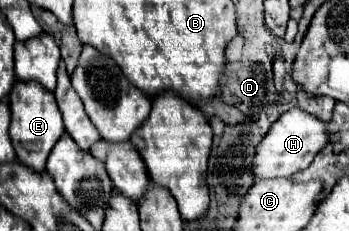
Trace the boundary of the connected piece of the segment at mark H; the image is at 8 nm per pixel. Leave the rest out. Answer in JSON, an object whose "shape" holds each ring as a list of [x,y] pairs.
{"shape":[[[289,109],[283,113],[269,129],[265,139],[259,143],[255,161],[253,161],[253,173],[257,179],[269,179],[269,177],[291,177],[293,173],[305,169],[311,165],[313,157],[329,143],[329,123],[313,117],[311,113],[305,113],[303,109]]]}

